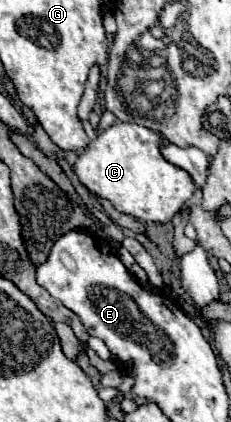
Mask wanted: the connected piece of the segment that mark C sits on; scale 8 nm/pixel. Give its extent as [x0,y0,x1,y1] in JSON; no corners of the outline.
[72,122,194,224]

